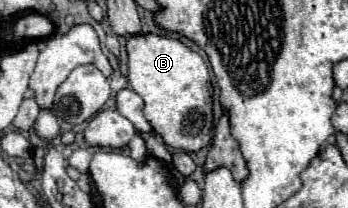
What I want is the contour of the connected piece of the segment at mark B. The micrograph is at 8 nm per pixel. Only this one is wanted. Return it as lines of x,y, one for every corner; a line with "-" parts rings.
136,35
126,43
128,85
144,99
144,117
168,147
200,151
212,135
212,83
204,59
174,37

